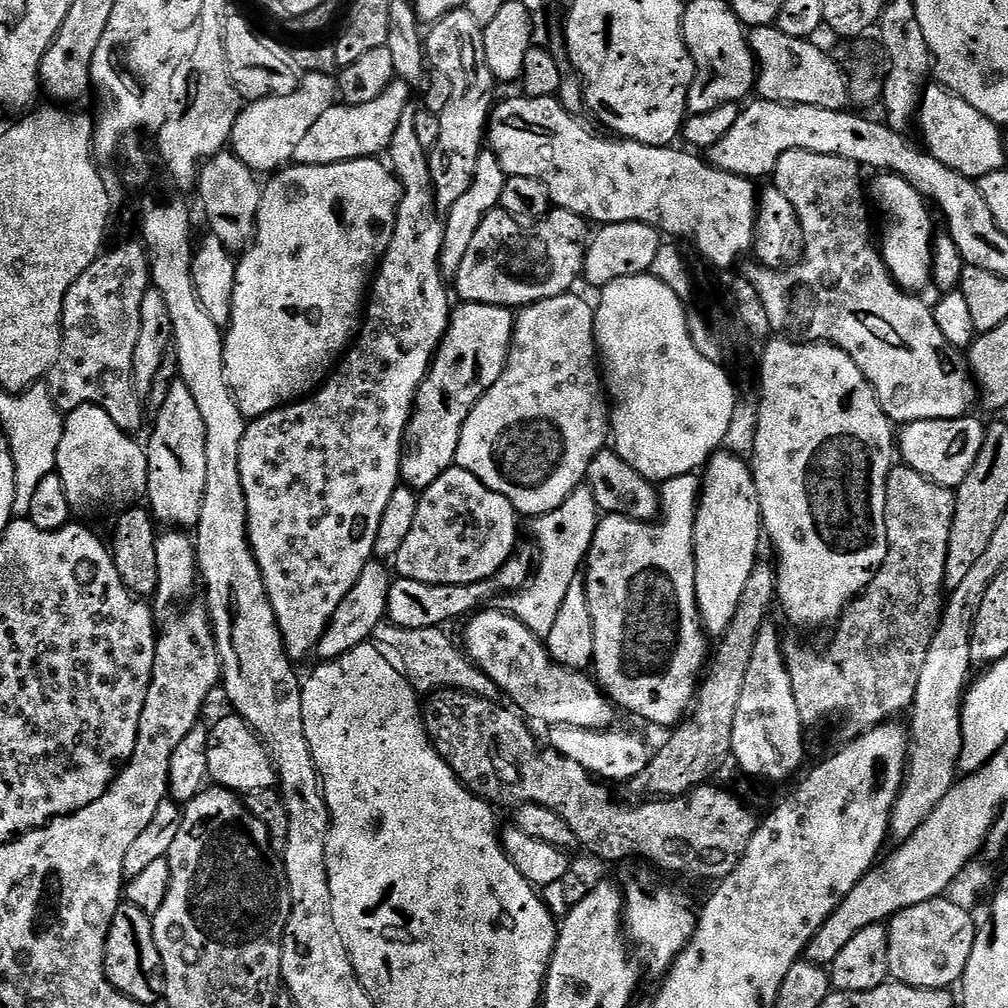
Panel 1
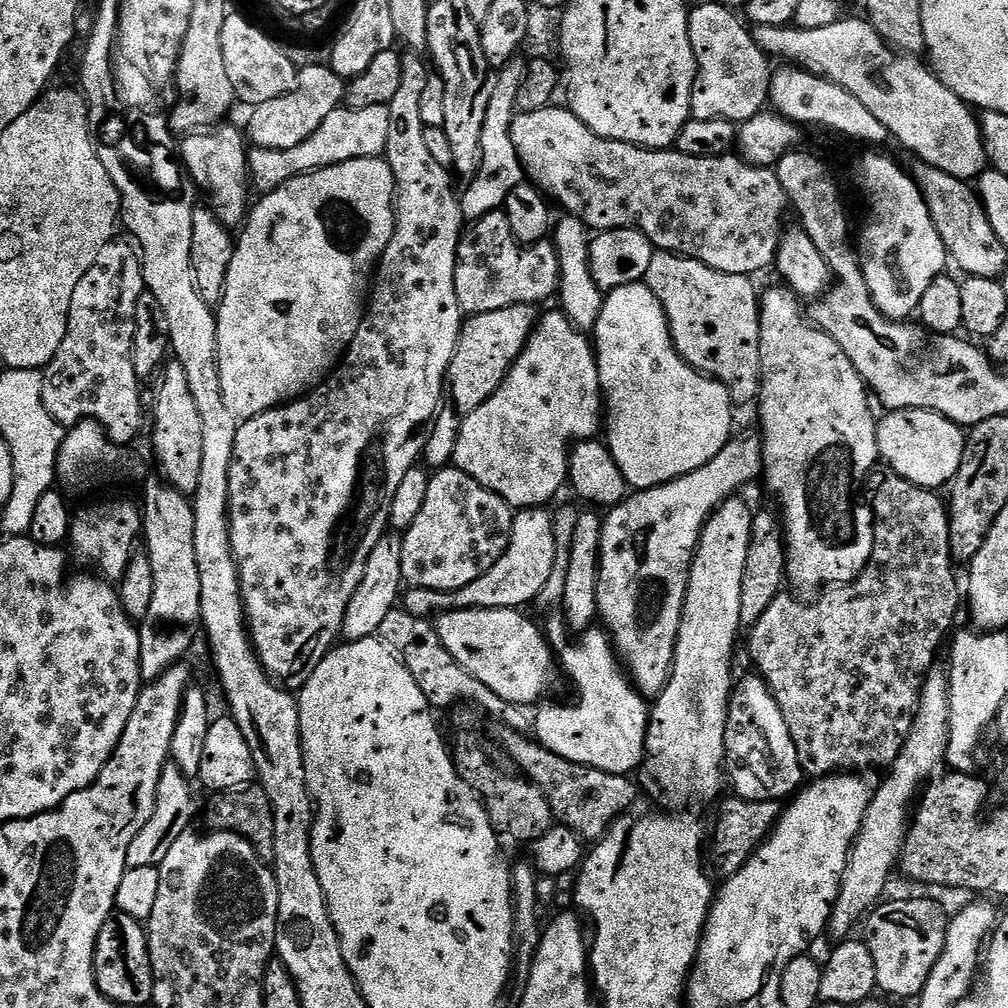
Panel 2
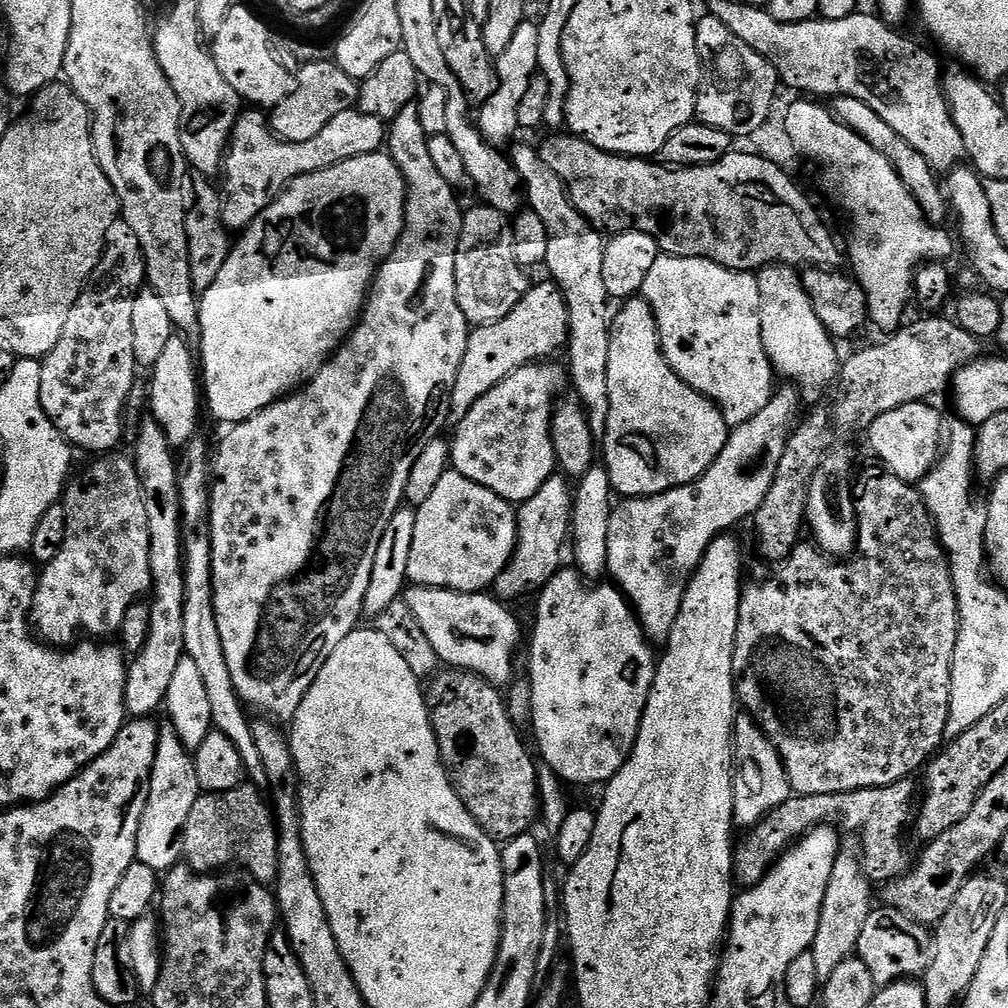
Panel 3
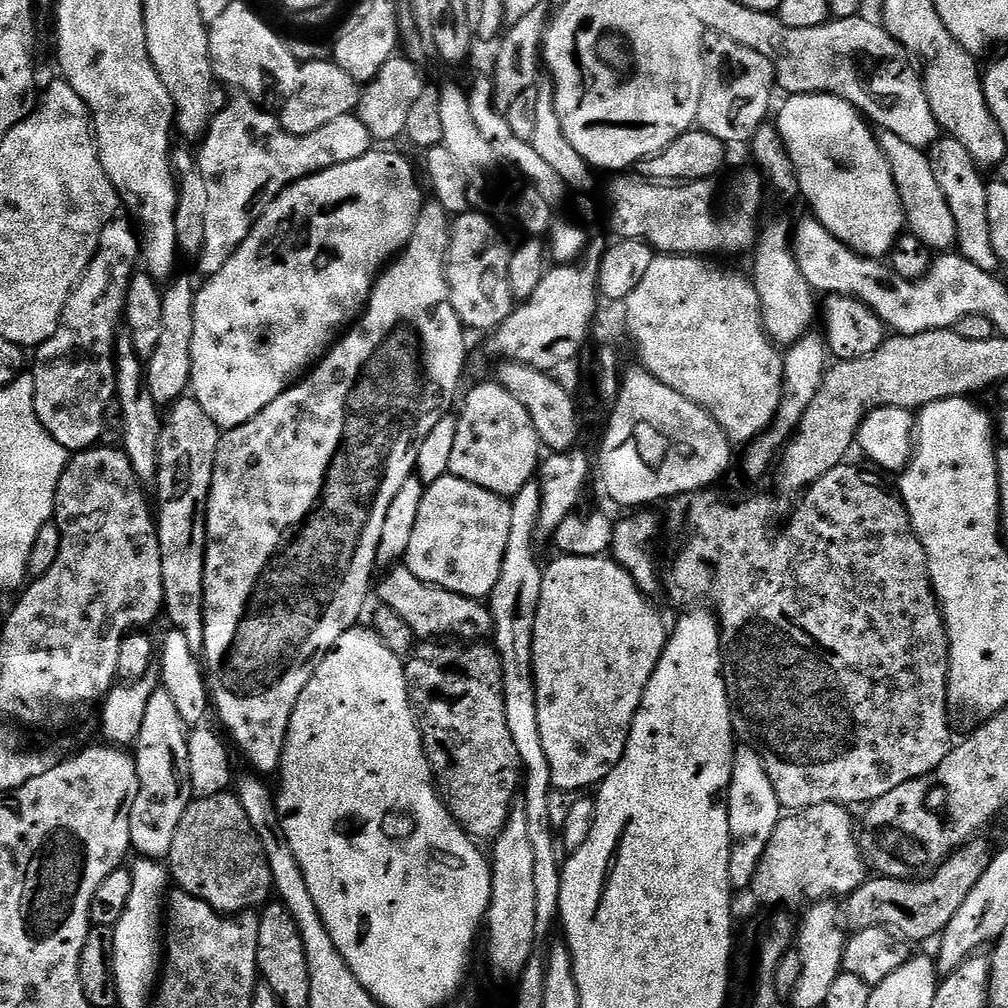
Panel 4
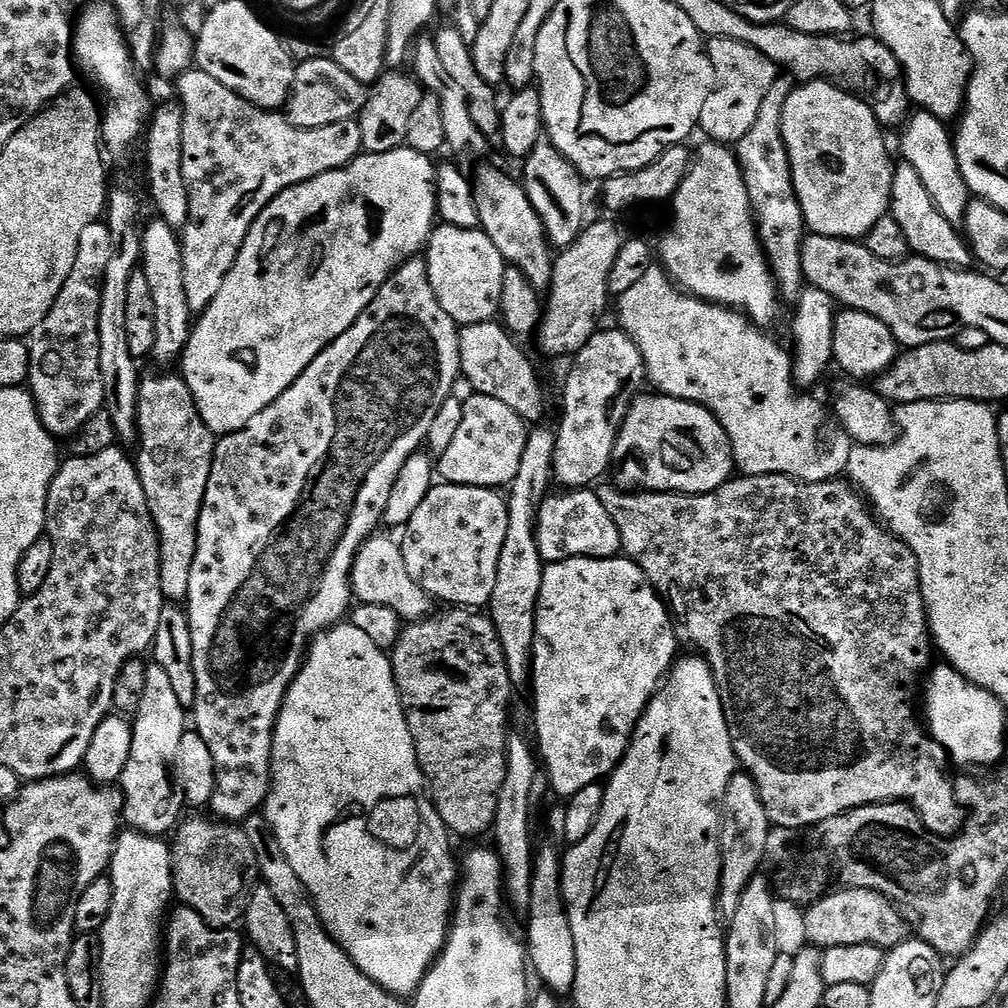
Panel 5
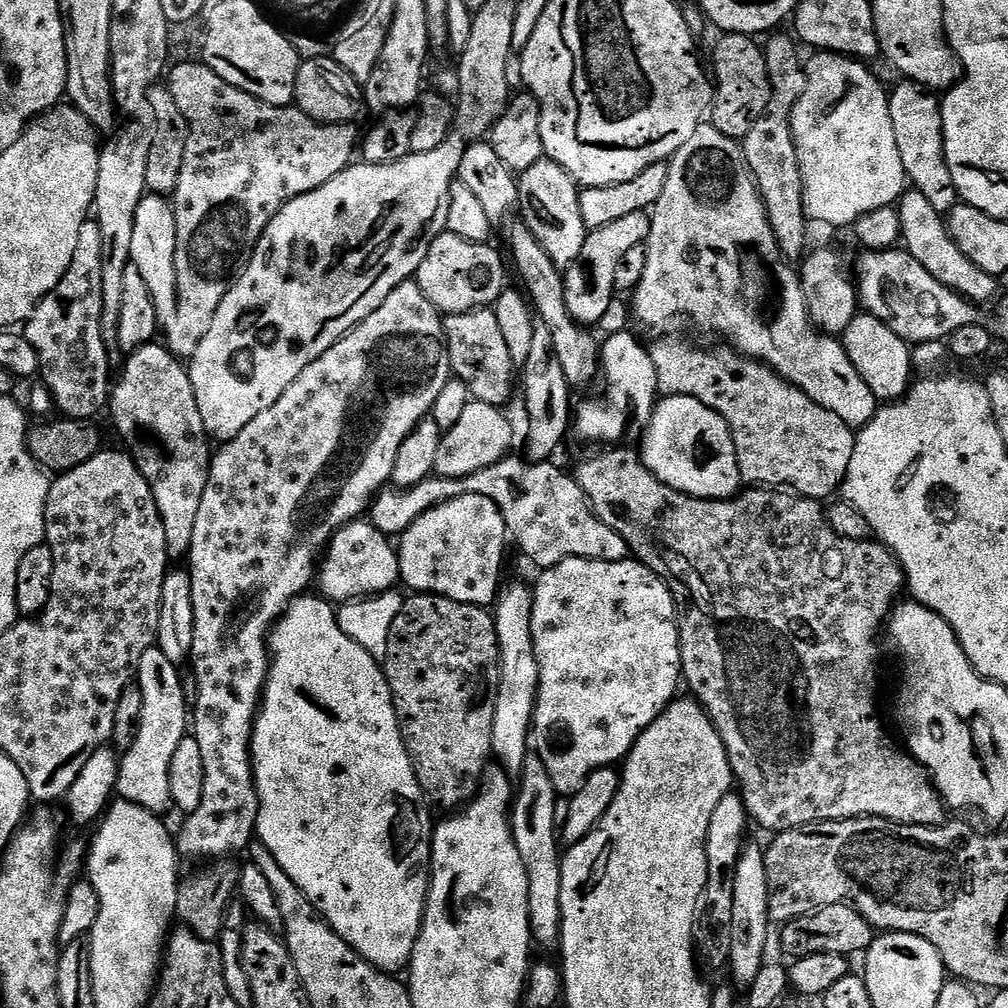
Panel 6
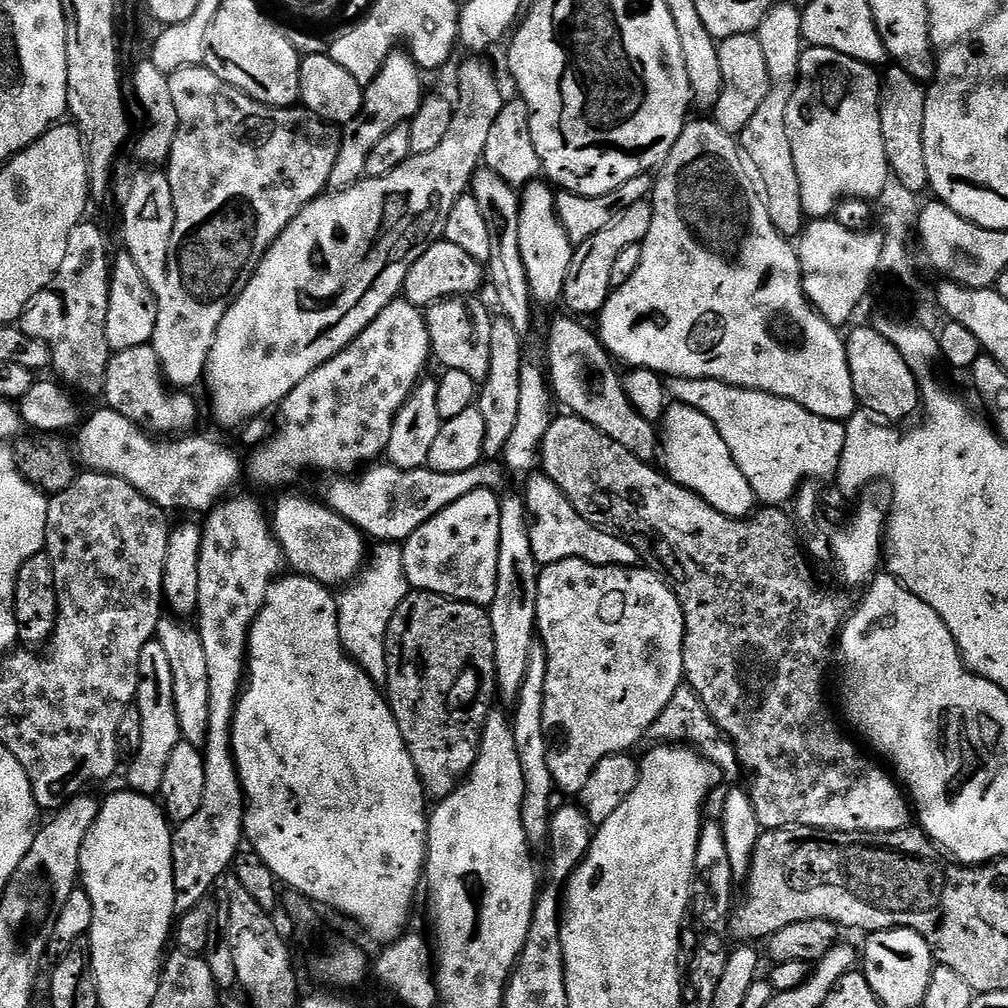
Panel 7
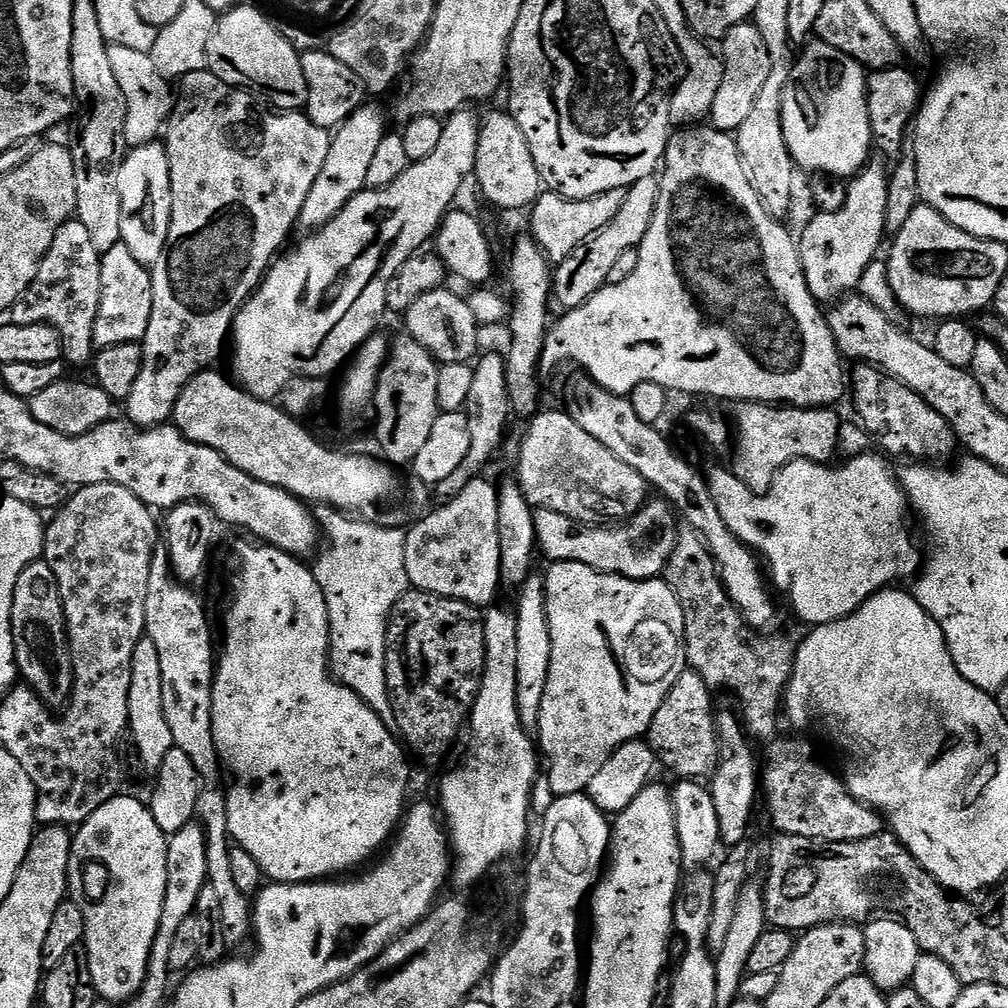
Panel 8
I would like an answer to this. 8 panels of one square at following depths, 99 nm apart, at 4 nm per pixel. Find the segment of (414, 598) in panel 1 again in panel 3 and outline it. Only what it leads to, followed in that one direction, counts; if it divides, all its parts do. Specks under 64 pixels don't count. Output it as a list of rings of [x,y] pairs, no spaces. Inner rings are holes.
[[[554,474],[542,482],[542,490],[538,490],[534,498],[519,505],[516,514],[516,551],[494,585],[495,595],[501,601],[520,600],[523,596],[531,597],[539,593],[546,582],[550,582],[550,578],[554,578],[554,574],[560,571],[560,559],[563,556],[565,559],[566,541],[572,531],[573,491],[573,485],[563,475]]]

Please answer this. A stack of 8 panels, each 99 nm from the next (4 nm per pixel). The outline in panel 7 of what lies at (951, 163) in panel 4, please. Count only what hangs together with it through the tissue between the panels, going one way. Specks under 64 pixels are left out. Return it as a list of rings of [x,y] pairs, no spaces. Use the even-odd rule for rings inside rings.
[[[892,66],[892,69],[883,75],[879,96],[879,121],[889,171],[906,189],[917,195],[928,188],[925,147],[922,146],[926,96],[925,87],[902,67]]]

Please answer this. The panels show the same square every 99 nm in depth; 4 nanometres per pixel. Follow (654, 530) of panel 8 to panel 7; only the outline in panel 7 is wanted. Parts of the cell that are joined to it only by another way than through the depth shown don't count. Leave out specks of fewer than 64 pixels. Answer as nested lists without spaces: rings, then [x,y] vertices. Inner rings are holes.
[[[532,474],[527,477],[526,483],[528,485],[522,489],[522,495],[524,508],[528,512],[530,550],[534,550],[537,564],[543,566],[563,560],[585,560],[591,564],[601,564],[603,568],[630,568],[641,563],[635,543],[603,527],[586,522],[586,518],[582,518],[578,510],[574,510],[566,494],[562,494],[562,490],[554,486],[549,476]]]

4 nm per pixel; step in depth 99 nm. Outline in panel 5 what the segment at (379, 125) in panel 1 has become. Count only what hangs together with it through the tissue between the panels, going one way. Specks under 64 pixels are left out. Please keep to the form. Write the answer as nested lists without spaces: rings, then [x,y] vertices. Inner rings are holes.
[[[199,70],[184,72],[175,81],[175,84],[177,90],[180,91],[178,103],[184,110],[184,117],[182,118],[182,174],[186,178],[188,186],[188,215],[191,223],[197,224],[197,228],[188,226],[182,232],[182,243],[180,245],[182,250],[182,278],[186,282],[186,302],[190,302],[190,310],[193,314],[199,314],[207,310],[210,302],[214,302],[214,298],[218,298],[218,290],[222,290],[222,282],[226,278],[226,274],[230,274],[230,270],[236,265],[238,254],[242,250],[258,214],[262,214],[262,210],[266,210],[268,203],[278,194],[282,194],[282,190],[306,182],[310,178],[318,178],[318,174],[326,174],[330,170],[338,170],[352,163],[362,152],[362,130],[360,129],[359,119],[334,122],[334,126],[295,128],[283,111],[260,108],[257,104],[252,104],[246,98],[239,96],[234,90],[222,86],[222,82],[218,82],[218,78],[210,78],[210,74]]]

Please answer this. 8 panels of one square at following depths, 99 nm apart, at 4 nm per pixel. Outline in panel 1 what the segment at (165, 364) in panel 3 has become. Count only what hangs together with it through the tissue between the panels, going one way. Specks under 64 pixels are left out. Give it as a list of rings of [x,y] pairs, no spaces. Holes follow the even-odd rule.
[[[178,378],[173,379],[173,384],[169,386],[168,393],[160,404],[152,437],[146,440],[146,451],[146,504],[153,517],[161,525],[171,526],[176,530],[195,529],[202,514],[202,498],[206,494],[206,426],[190,390],[186,390],[186,386]]]

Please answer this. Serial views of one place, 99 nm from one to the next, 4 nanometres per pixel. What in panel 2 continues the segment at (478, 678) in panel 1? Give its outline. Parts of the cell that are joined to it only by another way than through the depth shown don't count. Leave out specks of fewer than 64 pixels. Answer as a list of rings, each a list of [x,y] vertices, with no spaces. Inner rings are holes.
[[[397,606],[390,614],[386,614],[378,636],[404,663],[414,682],[418,682],[422,694],[426,694],[426,702],[430,702],[432,709],[452,708],[459,700],[465,700],[468,704],[477,704],[494,719],[501,720],[507,731],[517,732],[522,736],[532,736],[535,733],[537,709],[531,704],[515,704],[506,702],[506,698],[498,698],[498,694],[494,694],[490,686],[485,686],[478,682],[478,678],[474,678],[474,674],[462,670],[462,666],[454,662],[454,654],[450,654],[450,650],[442,646],[442,638],[438,638],[438,630],[431,619],[415,616]]]

